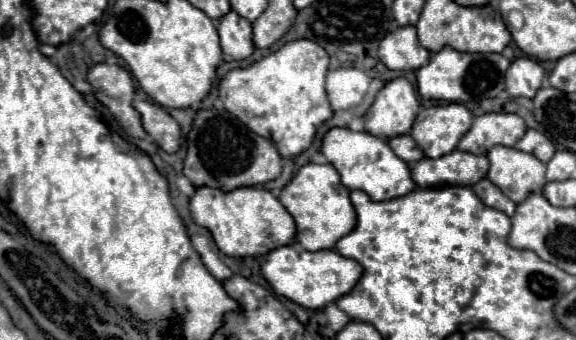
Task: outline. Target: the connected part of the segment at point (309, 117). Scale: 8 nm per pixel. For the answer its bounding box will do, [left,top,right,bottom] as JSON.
[217,40,333,158]

